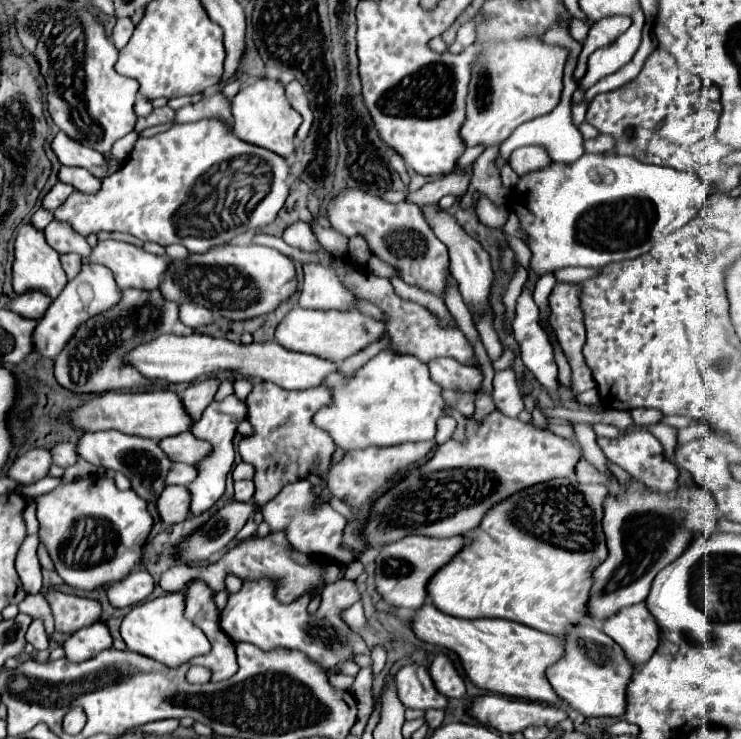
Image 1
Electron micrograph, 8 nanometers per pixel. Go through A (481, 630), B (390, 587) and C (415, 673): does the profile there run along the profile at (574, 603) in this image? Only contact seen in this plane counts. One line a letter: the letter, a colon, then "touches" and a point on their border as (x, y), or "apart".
A: touches (491, 618)
B: touches (443, 565)
C: apart

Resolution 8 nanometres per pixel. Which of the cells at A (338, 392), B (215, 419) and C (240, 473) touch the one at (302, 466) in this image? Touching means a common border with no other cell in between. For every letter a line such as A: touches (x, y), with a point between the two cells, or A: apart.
A: touches (322, 407)
B: touches (246, 409)
C: touches (251, 465)

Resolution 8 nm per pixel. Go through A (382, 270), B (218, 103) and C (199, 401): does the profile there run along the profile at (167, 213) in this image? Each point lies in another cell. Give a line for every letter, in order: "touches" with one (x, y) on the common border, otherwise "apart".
A: apart
B: touches (203, 119)
C: apart

